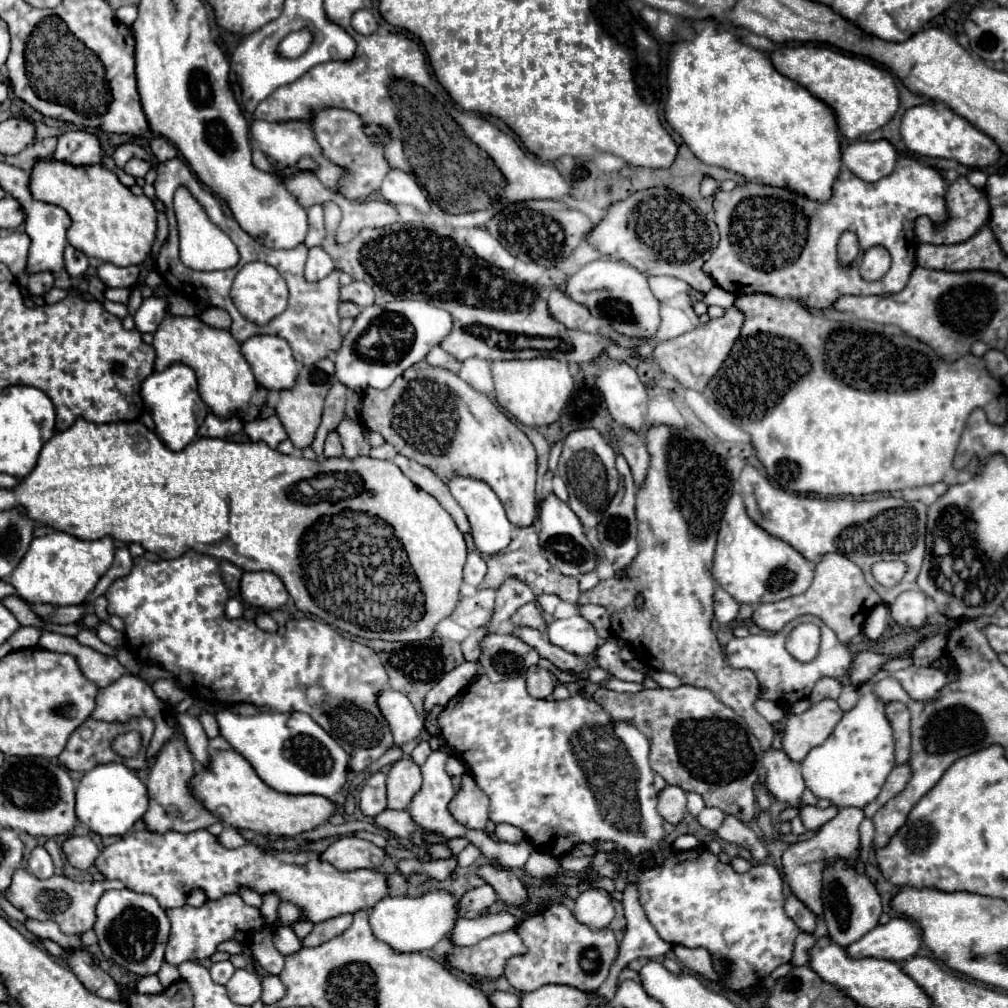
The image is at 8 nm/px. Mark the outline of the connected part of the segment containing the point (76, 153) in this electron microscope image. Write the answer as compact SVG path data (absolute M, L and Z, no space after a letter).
M68 131L58 137L58 145L52 159L74 167L82 167L100 163L102 153L102 143L96 135L84 131Z

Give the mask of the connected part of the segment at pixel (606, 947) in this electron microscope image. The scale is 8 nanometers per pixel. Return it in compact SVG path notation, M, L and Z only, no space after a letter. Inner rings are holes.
M550 905L516 927L528 947L526 955L512 957L506 963L506 979L520 993L536 991L542 985L556 983L580 989L584 993L596 991L608 977L608 971L618 955L618 941L610 929L592 931L588 925L576 921L574 913L562 905Z

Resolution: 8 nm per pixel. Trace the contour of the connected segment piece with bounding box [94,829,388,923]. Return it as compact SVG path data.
M148 829L144 831L132 831L122 835L116 843L108 845L100 853L100 861L96 859L96 869L104 875L104 879L120 879L128 889L136 893L148 893L156 897L162 909L172 909L180 907L186 903L186 897L192 889L202 889L208 899L220 899L228 893L238 893L240 887L248 887L256 891L258 895L266 893L276 893L280 901L288 901L296 905L302 915L310 923L322 923L332 917L344 915L344 913L356 913L360 909L370 909L380 901L382 897L388 895L388 885L386 885L386 875L370 869L358 869L358 871L338 871L332 867L328 861L320 857L316 851L276 851L276 849L262 849L254 843L246 843L236 849L226 849L224 845L218 843L218 839L206 831L194 831L188 835L168 831L164 835L152 833Z

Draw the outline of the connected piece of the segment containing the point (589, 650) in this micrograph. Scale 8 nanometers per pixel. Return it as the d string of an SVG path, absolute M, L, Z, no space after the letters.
M582 615L556 619L548 625L548 639L552 645L562 647L574 655L592 655L600 643L600 637L590 621Z

